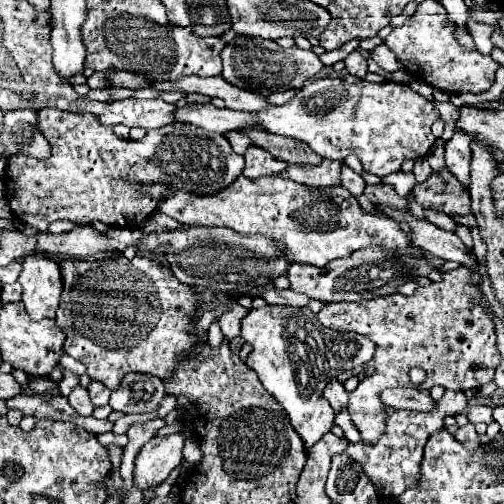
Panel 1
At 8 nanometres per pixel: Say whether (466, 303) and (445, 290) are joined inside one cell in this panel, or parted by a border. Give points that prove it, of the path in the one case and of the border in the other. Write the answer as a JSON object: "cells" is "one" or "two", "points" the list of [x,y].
{"cells":"one","points":[[457,299]]}

